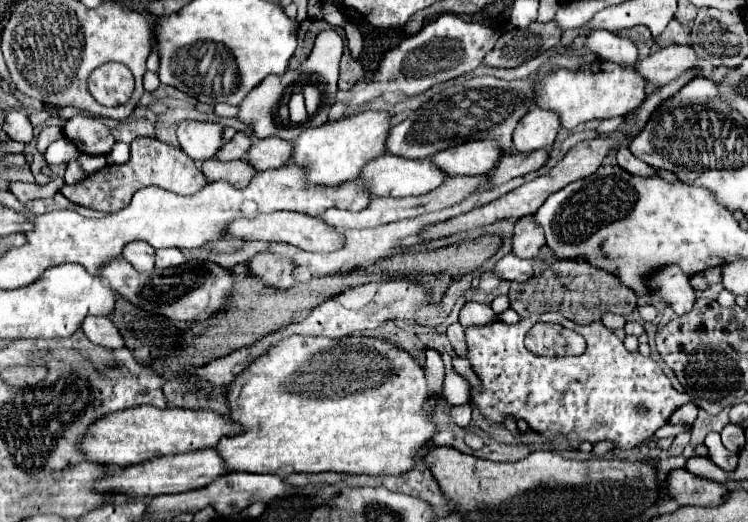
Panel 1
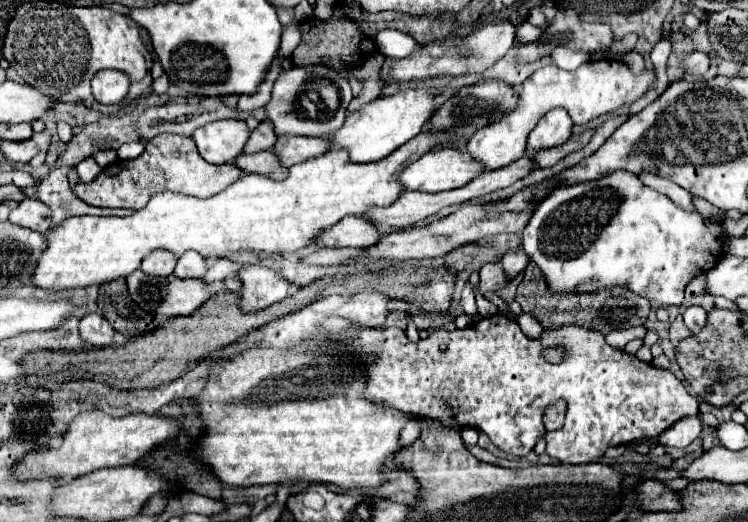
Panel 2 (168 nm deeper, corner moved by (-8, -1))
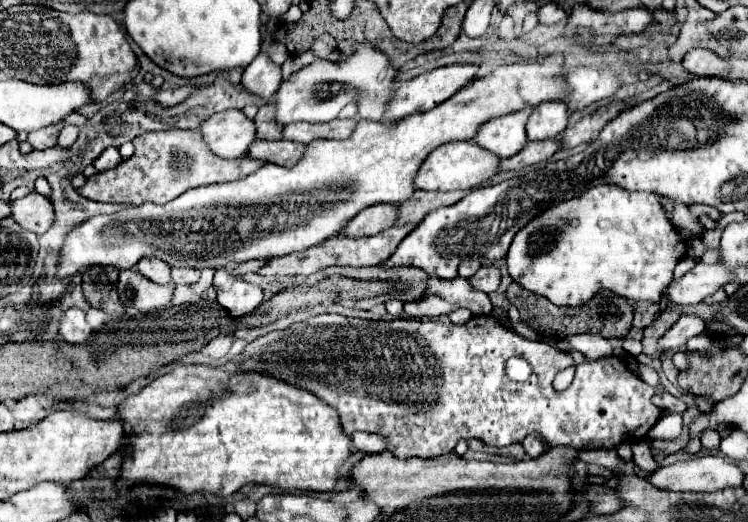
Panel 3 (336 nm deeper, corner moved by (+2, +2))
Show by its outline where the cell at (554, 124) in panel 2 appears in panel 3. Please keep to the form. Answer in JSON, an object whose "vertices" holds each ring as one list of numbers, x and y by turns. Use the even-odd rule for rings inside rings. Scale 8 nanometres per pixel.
{"vertices":[[546,101,534,107,528,125,526,135,528,141,544,141,560,135,568,125,568,109,564,101]]}

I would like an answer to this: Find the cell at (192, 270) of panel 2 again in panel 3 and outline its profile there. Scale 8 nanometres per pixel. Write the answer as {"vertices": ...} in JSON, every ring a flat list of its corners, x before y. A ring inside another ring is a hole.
{"vertices":[[174,267,172,281,174,283,196,283,200,279,200,271,192,267]]}

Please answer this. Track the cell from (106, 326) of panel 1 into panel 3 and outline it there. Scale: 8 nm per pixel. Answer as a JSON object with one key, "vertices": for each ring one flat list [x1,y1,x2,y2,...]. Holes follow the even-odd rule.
{"vertices":[[76,307,68,309,60,321,60,333,68,343,74,343,74,345,86,343,92,335,92,327,86,321,86,313]]}

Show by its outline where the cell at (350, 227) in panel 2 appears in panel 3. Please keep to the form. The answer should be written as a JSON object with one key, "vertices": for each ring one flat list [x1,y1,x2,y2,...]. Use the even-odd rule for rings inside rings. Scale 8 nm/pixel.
{"vertices":[[372,205,364,211,360,211,360,215,356,215,356,219,350,219,338,235,352,235,352,239,358,237,370,237,376,235,388,227,392,227,394,219,398,215,398,209,392,205]]}

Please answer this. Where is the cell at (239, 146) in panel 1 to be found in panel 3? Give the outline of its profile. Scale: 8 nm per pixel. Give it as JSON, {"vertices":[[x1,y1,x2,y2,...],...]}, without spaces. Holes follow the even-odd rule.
{"vertices":[[266,103,258,109,254,123,256,123,256,139,258,141,264,141,264,139,266,141,278,141,280,139,282,127,274,119,274,105,272,103]]}

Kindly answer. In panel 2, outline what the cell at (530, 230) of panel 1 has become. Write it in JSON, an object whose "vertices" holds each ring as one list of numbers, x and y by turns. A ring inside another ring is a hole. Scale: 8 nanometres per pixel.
{"vertices":[[508,252,508,254,502,256,500,264,502,264,502,270,504,270,506,278,514,280,524,270,524,266,528,264,528,260,526,260,524,252,518,252,518,254,516,252]]}

